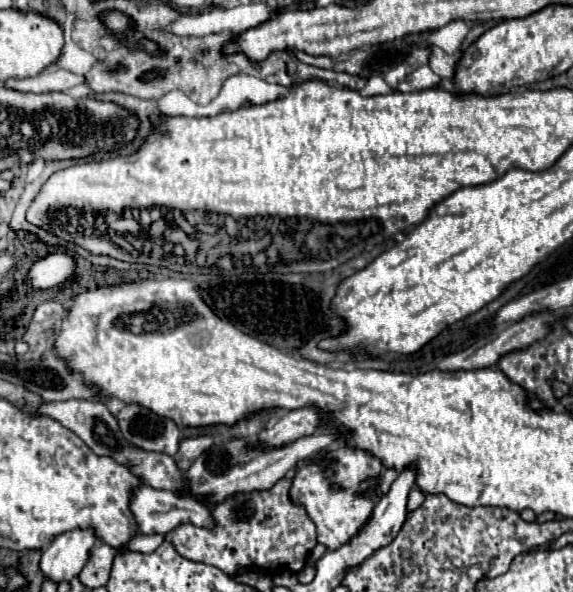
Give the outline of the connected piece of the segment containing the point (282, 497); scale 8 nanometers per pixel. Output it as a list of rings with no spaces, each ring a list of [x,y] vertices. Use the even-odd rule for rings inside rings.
[[[285,476],[269,490],[255,490],[251,494],[235,494],[211,508],[211,518],[215,518],[213,528],[199,528],[199,526],[183,524],[183,526],[177,526],[175,530],[167,532],[165,540],[173,542],[175,550],[183,558],[215,566],[215,568],[223,570],[227,576],[235,576],[235,572],[239,572],[239,570],[259,570],[265,574],[299,572],[307,564],[309,552],[317,546],[317,534],[315,534],[315,524],[311,522],[311,518],[307,516],[303,506],[291,502],[289,486],[291,486],[291,478]]]

